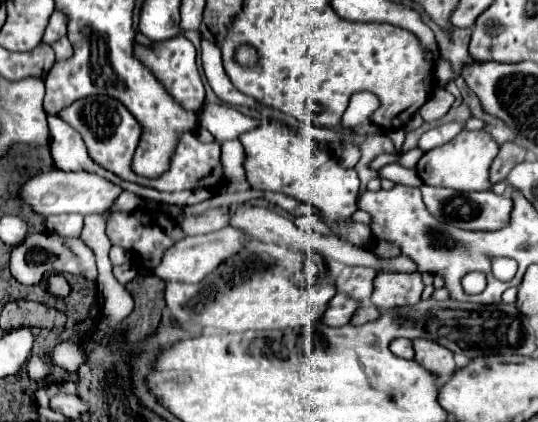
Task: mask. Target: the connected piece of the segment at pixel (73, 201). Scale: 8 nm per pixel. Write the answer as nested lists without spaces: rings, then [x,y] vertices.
[[[50,170],[50,172],[40,172],[34,178],[28,178],[20,186],[20,200],[28,204],[36,214],[50,216],[50,214],[100,214],[108,212],[112,202],[118,198],[122,192],[120,186],[108,182],[106,178],[90,172],[60,172],[60,170]]]

